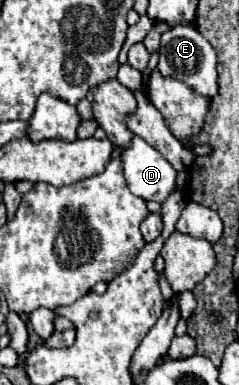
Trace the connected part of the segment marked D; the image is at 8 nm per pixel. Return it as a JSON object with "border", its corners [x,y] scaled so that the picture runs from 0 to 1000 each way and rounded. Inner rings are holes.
{"border":[[[556,356],[548,371],[506,403],[540,496],[607,522],[682,527],[741,491],[741,444],[590,356]]]}

